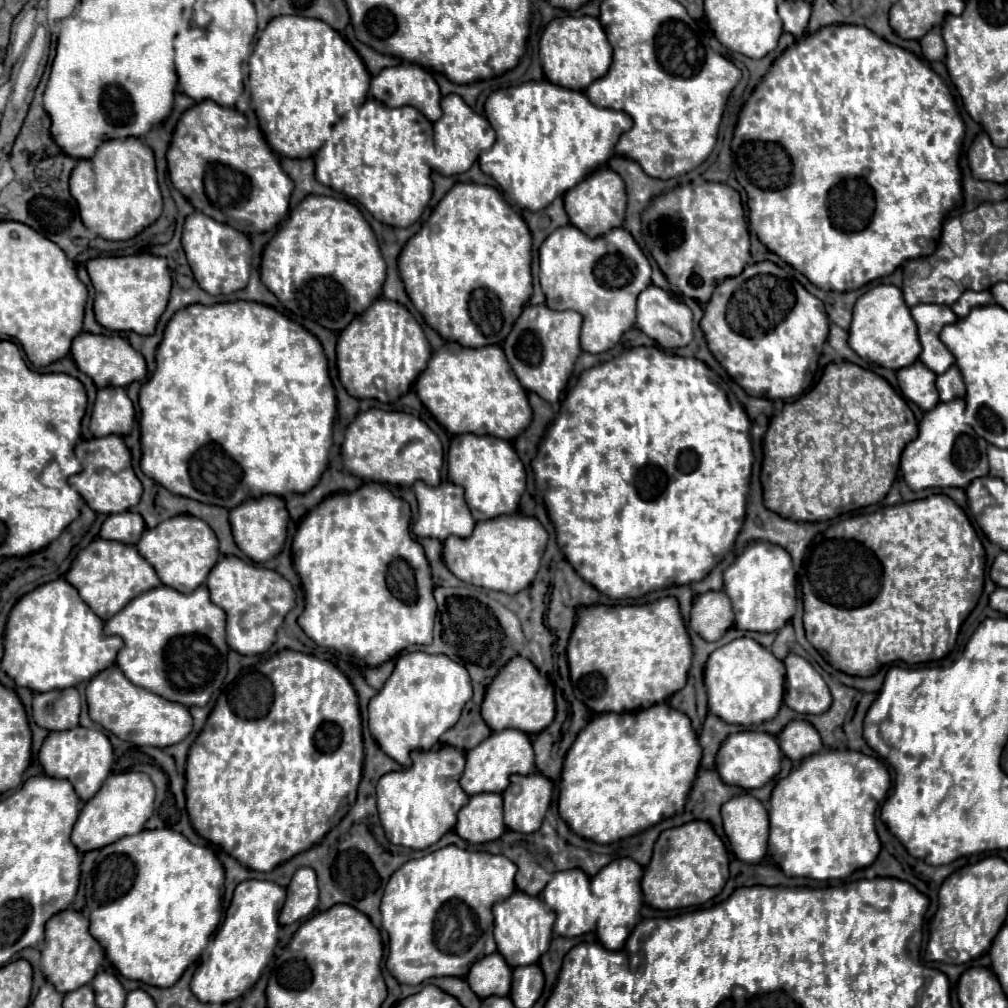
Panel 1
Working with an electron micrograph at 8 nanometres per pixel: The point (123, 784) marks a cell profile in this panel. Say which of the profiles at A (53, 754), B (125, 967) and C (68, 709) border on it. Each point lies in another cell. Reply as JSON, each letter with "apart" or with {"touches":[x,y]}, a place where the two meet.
{"A":{"touches":[99,788]},"B":{"touches":[121,838]},"C":"apart"}

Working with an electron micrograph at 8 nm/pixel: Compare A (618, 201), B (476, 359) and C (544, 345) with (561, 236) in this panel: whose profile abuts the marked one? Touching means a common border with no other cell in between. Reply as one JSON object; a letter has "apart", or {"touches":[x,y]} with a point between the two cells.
{"A":{"touches":[592,237]},"B":"apart","C":{"touches":[577,313]}}

